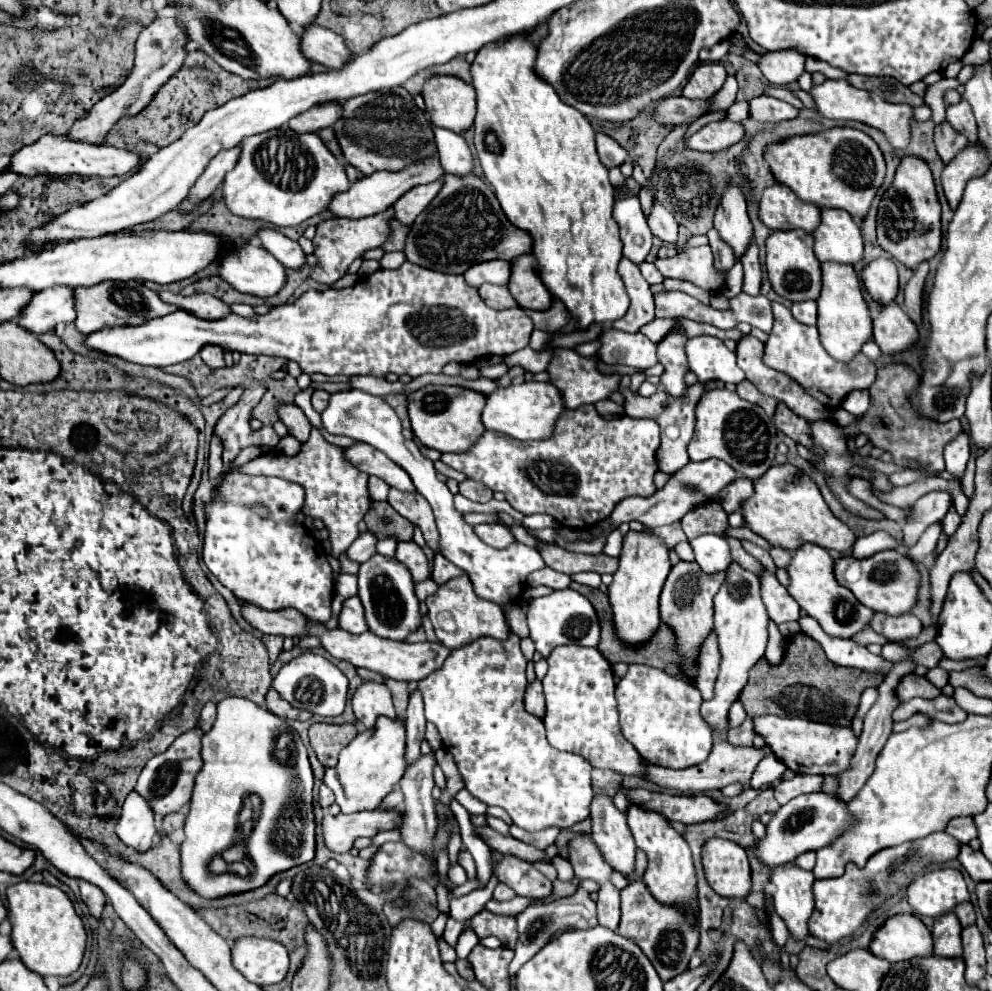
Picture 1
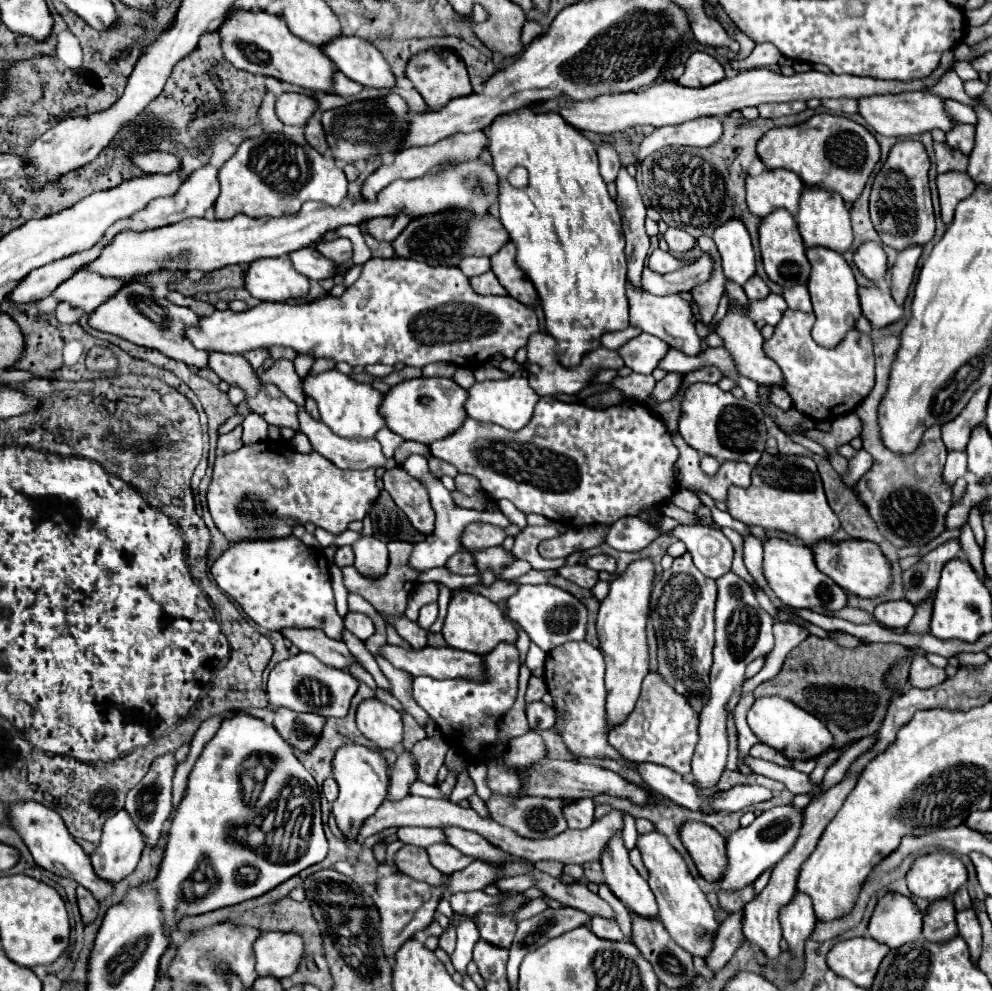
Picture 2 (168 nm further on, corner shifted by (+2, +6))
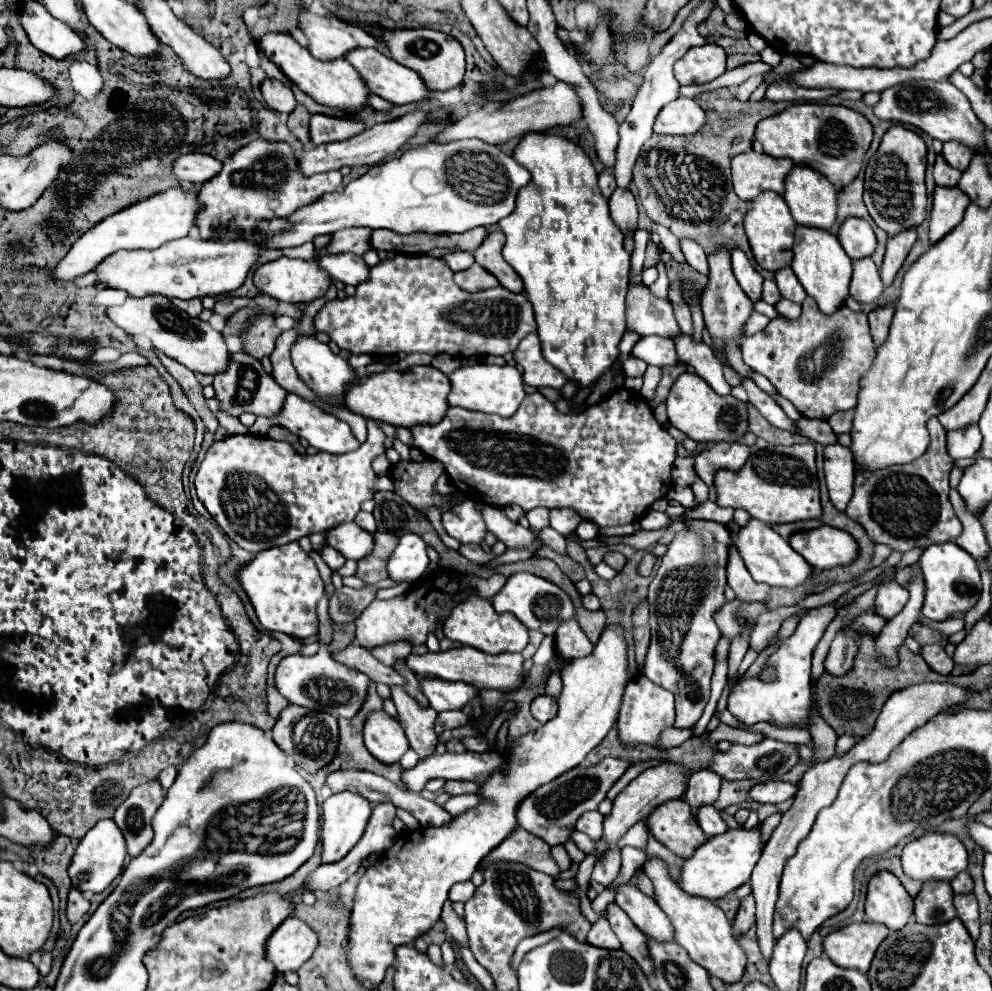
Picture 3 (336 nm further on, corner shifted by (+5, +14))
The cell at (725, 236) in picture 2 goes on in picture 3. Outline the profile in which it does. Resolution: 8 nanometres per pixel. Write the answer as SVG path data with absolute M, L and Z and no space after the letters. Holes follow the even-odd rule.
M733 248L733 250L731 250L731 262L733 262L735 278L737 278L737 282L741 284L743 292L751 298L751 302L761 300L763 276L751 266L751 262L747 260L747 256L745 256L739 248Z

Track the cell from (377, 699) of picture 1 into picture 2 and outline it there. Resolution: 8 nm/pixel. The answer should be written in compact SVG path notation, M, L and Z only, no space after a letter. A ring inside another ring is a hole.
M378 698L360 702L356 710L356 722L360 732L382 750L390 750L402 742L400 712Z

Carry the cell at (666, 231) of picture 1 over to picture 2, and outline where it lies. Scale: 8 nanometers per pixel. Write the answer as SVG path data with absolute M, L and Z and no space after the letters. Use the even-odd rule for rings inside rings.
M668 228L666 232L664 232L664 240L668 242L668 246L670 246L670 250L672 252L680 252L680 254L686 254L688 250L692 250L692 246L694 246L694 238L692 236L688 236L684 230L680 230L680 228Z

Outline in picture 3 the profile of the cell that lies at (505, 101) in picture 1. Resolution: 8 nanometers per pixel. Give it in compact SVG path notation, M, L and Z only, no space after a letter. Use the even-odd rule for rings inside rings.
M531 132L517 144L513 158L531 172L533 180L517 194L513 216L499 222L507 238L503 258L517 270L525 284L525 296L535 312L545 360L561 370L567 380L577 382L581 388L589 388L619 358L619 342L627 328L629 252L623 246L625 238L609 216L609 204L605 204L597 188L597 172L589 156L577 144L561 136Z

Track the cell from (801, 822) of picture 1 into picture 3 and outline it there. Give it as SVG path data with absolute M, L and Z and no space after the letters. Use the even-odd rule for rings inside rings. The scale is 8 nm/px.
M759 828L753 830L729 830L725 832L725 836L713 836L709 838L705 844L701 844L693 856L683 860L681 866L681 876L679 876L679 886L683 892L687 892L689 896L699 896L705 900L719 900L723 896L727 896L729 892L733 892L735 888L739 888L741 884L749 882L749 876L761 856L761 838L759 838Z

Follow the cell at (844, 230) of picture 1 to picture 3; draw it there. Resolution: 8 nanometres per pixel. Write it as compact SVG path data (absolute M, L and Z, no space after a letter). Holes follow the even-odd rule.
M795 164L791 172L785 176L785 192L783 198L791 210L791 216L795 218L797 224L801 226L813 226L813 228L823 228L829 230L835 224L835 214L837 214L837 192L821 172Z

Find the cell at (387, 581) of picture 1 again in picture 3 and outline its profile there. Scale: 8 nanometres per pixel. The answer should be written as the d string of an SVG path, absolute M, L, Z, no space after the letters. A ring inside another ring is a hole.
M345 522L325 532L327 544L337 548L349 560L361 560L373 550L373 534L359 528L355 522Z

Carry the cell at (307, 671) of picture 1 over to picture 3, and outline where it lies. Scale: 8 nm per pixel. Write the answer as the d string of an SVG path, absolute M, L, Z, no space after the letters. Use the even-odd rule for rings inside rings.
M321 648L315 656L293 654L283 658L275 672L275 682L279 692L291 704L305 706L317 712L329 712L331 716L337 716L337 718L353 718L361 710L367 698L367 688L371 684L369 676L333 660L333 656L325 652L325 648Z

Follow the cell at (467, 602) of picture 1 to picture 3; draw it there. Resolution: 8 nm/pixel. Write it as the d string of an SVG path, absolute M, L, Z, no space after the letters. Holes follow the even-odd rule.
M471 596L469 600L457 604L449 618L443 624L443 632L449 640L461 642L465 646L473 646L487 654L501 652L523 652L529 642L529 630L513 616L513 614L497 614L489 600L481 600L479 596Z

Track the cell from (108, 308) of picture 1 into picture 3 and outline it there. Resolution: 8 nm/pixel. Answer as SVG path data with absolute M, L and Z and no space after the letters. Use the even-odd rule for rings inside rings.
M165 296L129 298L125 304L109 308L107 316L131 336L139 336L139 334L147 336L159 352L181 362L183 366L187 366L193 372L215 376L215 374L225 372L231 362L231 352L227 350L223 334L213 330L209 326L209 322L185 316L185 312L181 312L177 306L173 306L171 300Z

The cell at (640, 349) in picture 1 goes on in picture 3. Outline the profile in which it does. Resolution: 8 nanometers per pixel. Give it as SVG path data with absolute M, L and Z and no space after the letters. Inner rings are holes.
M643 336L631 354L659 368L675 366L679 362L675 342L669 338L661 338L661 336Z

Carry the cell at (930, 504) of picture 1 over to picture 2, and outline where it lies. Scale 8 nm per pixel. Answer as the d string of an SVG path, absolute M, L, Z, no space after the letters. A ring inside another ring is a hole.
M950 452L946 466L944 466L944 474L942 474L942 482L946 486L954 486L956 480L960 476L966 476L968 466L966 466L966 452Z

